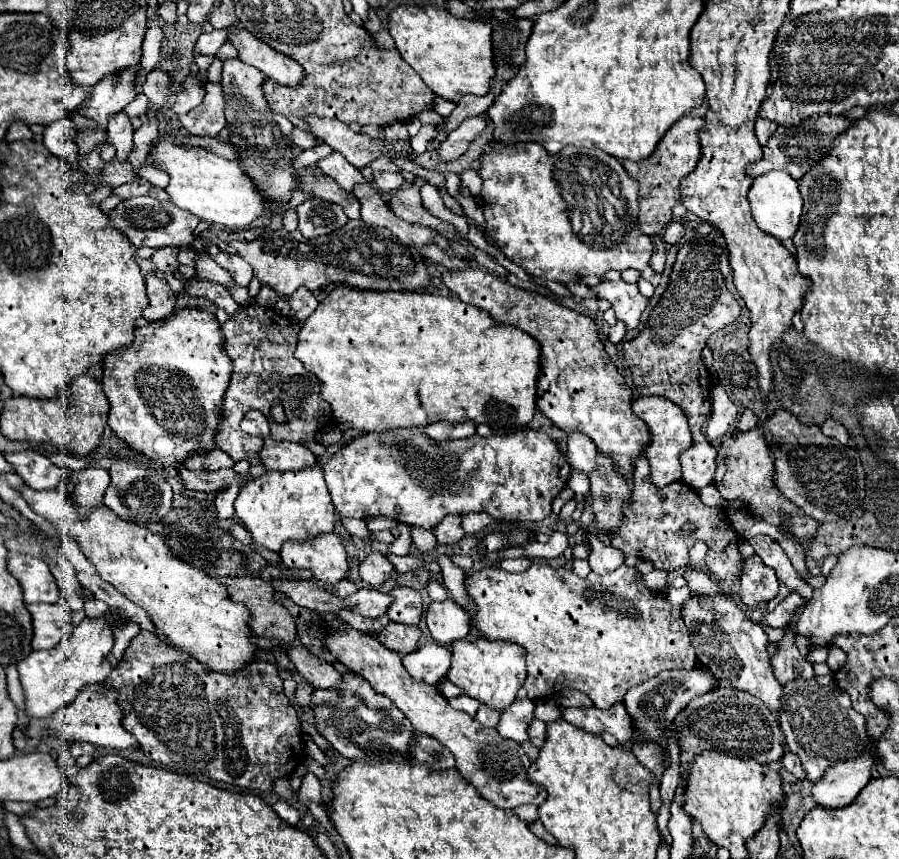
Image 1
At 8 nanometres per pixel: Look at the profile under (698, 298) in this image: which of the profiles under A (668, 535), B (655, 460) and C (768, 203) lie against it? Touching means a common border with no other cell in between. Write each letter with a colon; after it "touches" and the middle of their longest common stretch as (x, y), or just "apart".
A: touches (688, 484)
B: touches (686, 420)
C: apart

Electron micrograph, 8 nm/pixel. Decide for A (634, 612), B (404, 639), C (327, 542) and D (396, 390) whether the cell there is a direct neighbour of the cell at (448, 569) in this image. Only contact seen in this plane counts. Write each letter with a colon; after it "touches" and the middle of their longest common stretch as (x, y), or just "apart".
A: touches (467, 594)
B: apart
C: apart
D: apart

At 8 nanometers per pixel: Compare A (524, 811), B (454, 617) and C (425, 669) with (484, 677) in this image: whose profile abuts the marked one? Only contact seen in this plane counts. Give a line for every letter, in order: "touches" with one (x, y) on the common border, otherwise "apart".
A: apart
B: touches (461, 638)
C: touches (451, 659)

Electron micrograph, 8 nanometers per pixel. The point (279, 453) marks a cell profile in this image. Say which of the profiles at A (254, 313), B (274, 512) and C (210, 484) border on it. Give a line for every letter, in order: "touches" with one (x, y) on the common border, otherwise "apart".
A: touches (286, 440)
B: touches (294, 470)
C: apart

